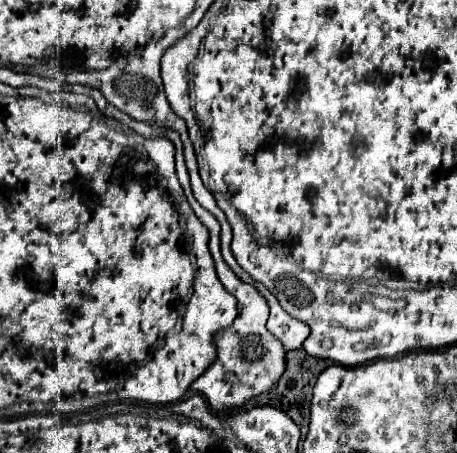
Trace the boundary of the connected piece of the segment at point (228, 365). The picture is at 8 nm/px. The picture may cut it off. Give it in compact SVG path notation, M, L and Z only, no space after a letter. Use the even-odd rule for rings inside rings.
M74 84L74 86L66 86L66 90L68 90L68 92L74 92L74 94L84 94L84 96L94 98L96 104L98 104L98 108L100 108L100 112L102 112L104 116L112 116L112 118L120 120L124 126L132 128L132 130L138 132L140 136L144 136L144 138L164 136L164 138L168 138L168 140L174 144L174 148L176 148L176 172L178 172L178 180L180 180L180 184L182 184L182 188L184 188L184 194L186 194L186 198L188 198L192 210L196 212L196 216L204 222L204 226L206 226L208 232L210 232L210 244L208 244L208 246L210 246L210 254L212 254L214 264L216 264L218 278L220 278L220 282L224 284L224 288L226 288L230 294L234 294L236 300L238 300L238 316L236 316L236 320L234 320L230 326L226 326L226 328L222 328L220 332L216 332L216 336L214 336L214 344L216 344L216 352L218 352L216 360L212 362L212 366L210 366L200 378L194 380L194 384L190 386L190 390L202 394L202 396L208 400L212 412L216 412L216 414L226 414L226 412L230 412L230 410L242 408L248 400L252 400L254 396L260 396L262 392L270 390L270 388L280 380L280 376L282 376L284 370L286 370L286 350L284 350L284 346L280 346L280 342L266 330L268 304L266 304L266 300L262 298L262 294L260 294L252 284L242 282L242 280L228 268L228 264L222 260L222 254L220 254L220 224L218 224L218 220L216 220L208 210L204 210L204 208L196 202L196 198L194 198L194 194L192 194L188 170L186 170L184 156L182 156L180 134L178 134L176 130L160 130L160 128L154 128L154 126L150 126L150 124L132 120L128 114L124 114L122 110L118 110L118 108L114 108L110 102L106 102L106 98L102 96L102 92L96 90L96 88L88 88L88 86L82 86L82 84Z

